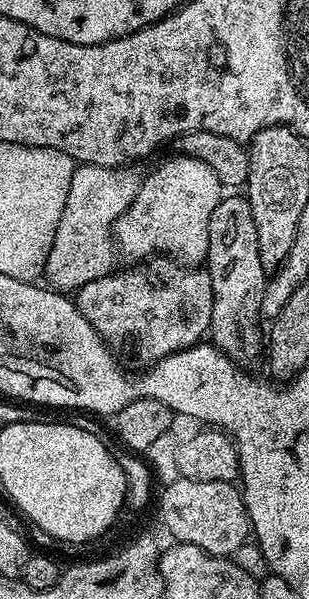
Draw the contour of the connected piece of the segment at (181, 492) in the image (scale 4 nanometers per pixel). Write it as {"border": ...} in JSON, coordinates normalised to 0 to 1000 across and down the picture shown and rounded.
{"border":[[[573,800],[560,806],[537,810],[524,816],[528,823],[511,823],[515,861],[528,866],[528,875],[540,880],[540,888],[557,896],[557,903],[612,912],[638,912],[693,928],[757,930],[761,922],[786,908],[803,907],[816,893],[812,866],[799,856],[799,846],[786,836],[786,823],[751,805],[625,805],[621,801]]]}

